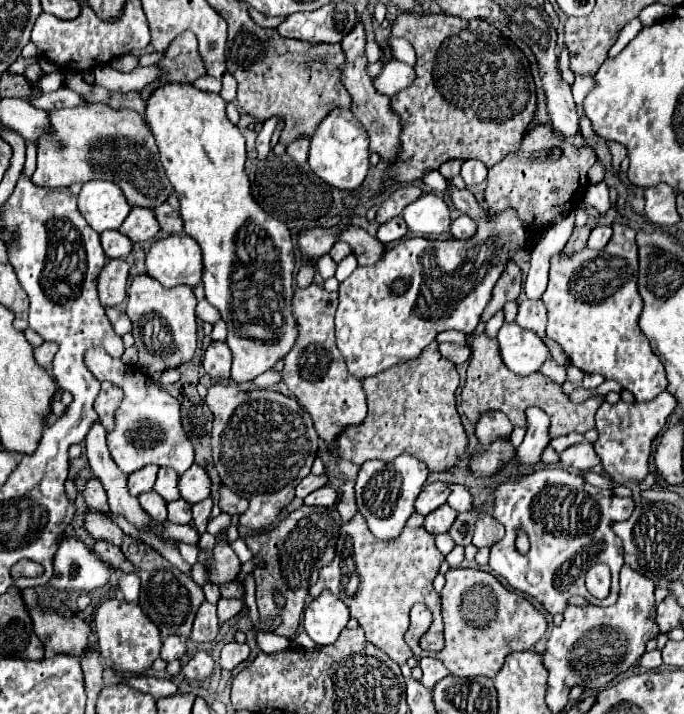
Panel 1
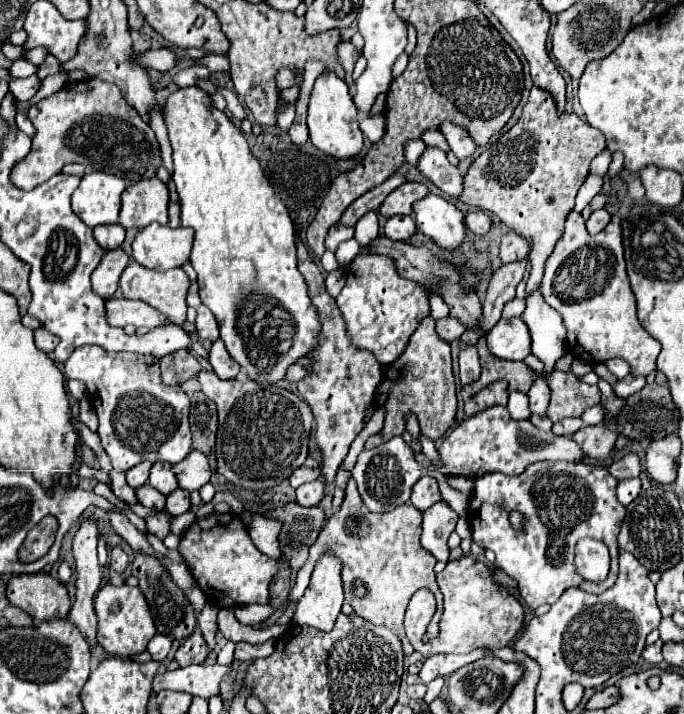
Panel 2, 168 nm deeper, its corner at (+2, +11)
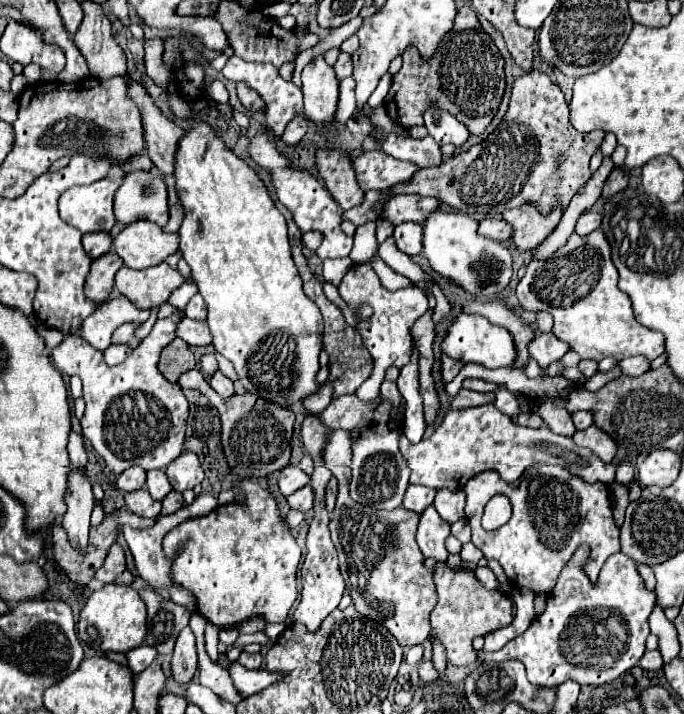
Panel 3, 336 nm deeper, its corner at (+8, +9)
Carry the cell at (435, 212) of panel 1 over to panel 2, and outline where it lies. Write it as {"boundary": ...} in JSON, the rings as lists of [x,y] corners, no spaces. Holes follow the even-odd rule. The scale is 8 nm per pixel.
{"boundary":[[[430,194],[414,204],[414,220],[418,230],[430,236],[440,248],[454,250],[464,242],[464,214],[442,196]]]}

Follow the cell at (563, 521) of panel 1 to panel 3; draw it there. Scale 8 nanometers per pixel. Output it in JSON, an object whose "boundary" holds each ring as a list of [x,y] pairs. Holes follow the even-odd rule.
{"boundary":[[[534,464],[524,474],[508,484],[494,472],[482,472],[466,482],[466,520],[472,528],[472,544],[484,552],[486,558],[494,558],[504,568],[504,574],[518,588],[526,588],[534,594],[550,594],[556,586],[556,578],[576,550],[578,544],[592,548],[586,574],[590,582],[598,582],[598,576],[608,556],[620,550],[618,526],[612,518],[610,488],[604,482],[586,482],[560,466]],[[494,494],[504,494],[512,504],[512,518],[506,524],[526,526],[500,526],[496,534],[490,534],[480,526],[482,510]]]}

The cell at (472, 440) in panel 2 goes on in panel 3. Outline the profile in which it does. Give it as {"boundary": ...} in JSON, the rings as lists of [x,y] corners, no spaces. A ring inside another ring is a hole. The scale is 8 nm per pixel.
{"boundary":[[[484,404],[466,410],[448,410],[442,424],[422,442],[410,444],[408,438],[400,436],[400,454],[408,460],[412,470],[410,484],[422,484],[428,488],[450,488],[460,490],[464,484],[484,472],[494,470],[506,482],[514,482],[520,474],[532,464],[558,464],[572,474],[584,478],[586,482],[604,482],[614,480],[616,466],[604,464],[594,452],[580,448],[568,436],[558,436],[548,428],[524,428],[512,422],[510,416],[502,414],[494,404]]]}

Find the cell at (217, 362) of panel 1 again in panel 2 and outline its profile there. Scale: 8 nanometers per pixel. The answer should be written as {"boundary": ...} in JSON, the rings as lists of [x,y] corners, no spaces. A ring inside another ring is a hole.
{"boundary":[[[222,340],[212,344],[212,348],[210,348],[210,364],[212,364],[216,376],[222,378],[222,380],[232,380],[240,372],[240,366],[228,356]]]}

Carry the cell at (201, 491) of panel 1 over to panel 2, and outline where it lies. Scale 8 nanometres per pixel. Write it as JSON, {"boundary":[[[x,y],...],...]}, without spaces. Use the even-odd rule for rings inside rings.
{"boundary":[[[192,450],[182,462],[174,464],[172,472],[176,474],[178,486],[182,490],[186,490],[186,492],[200,490],[210,480],[208,458],[202,452],[198,452],[198,450]]]}

